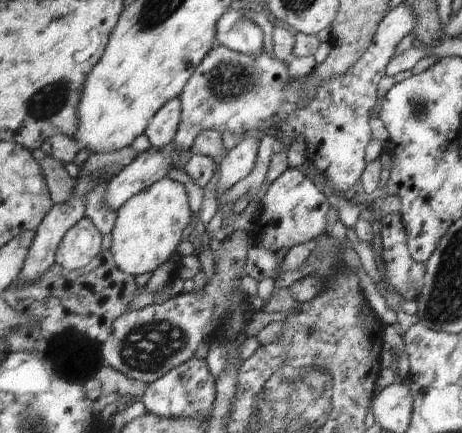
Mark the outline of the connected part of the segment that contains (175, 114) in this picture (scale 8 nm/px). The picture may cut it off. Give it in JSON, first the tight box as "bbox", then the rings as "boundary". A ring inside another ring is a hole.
{"bbox":[145,97,181,148],"boundary":[[[179,97],[167,101],[151,119],[145,135],[149,138],[152,148],[169,147],[177,134],[181,123],[181,101]]]}

